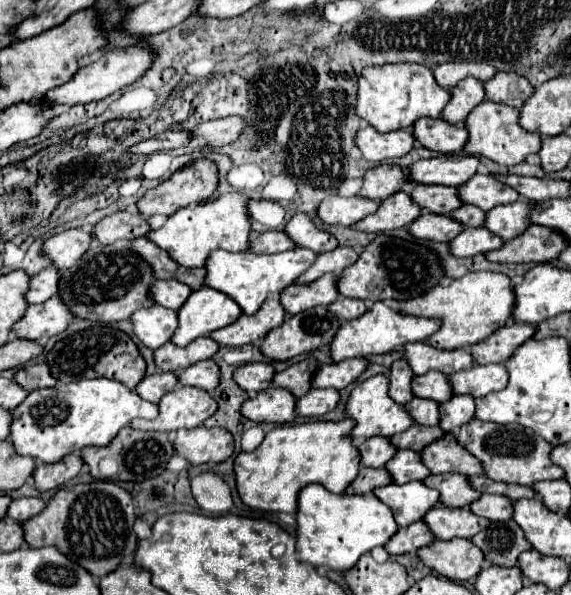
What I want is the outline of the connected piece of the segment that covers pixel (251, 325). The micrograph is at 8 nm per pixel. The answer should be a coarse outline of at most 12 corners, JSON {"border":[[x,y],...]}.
{"border":[[277,300],[255,314],[241,314],[227,328],[211,332],[219,346],[233,348],[263,340],[285,318]]}

